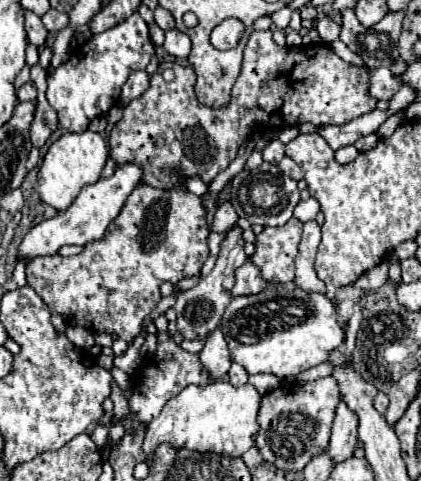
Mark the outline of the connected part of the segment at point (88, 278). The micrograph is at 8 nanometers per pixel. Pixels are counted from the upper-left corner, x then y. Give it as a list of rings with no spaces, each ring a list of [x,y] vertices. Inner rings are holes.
[[[186,177],[170,189],[156,189],[140,183],[120,215],[108,225],[102,241],[88,243],[82,253],[74,257],[34,257],[26,263],[28,285],[44,299],[52,313],[60,313],[68,325],[82,325],[90,331],[104,331],[118,339],[132,341],[140,331],[144,319],[154,311],[160,301],[160,285],[164,281],[176,283],[184,277],[198,275],[204,261],[208,259],[208,219],[204,199],[188,191]]]

